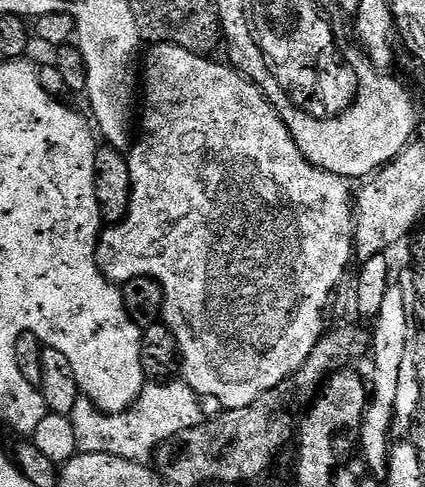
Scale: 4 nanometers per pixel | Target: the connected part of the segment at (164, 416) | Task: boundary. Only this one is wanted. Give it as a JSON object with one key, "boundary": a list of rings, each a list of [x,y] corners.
{"boundary":[[[183,379],[145,384],[140,398],[121,413],[104,413],[87,395],[82,395],[74,403],[71,415],[77,450],[147,462],[147,457],[151,458],[164,442],[201,425],[206,415],[200,410],[200,404],[201,398]]]}

